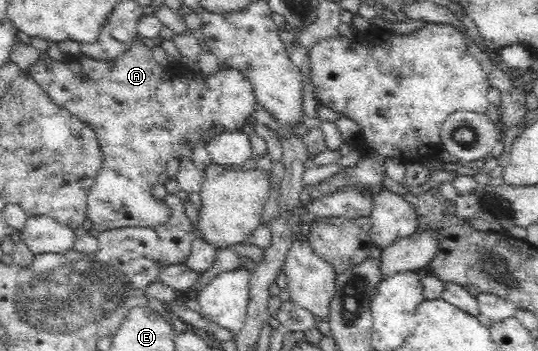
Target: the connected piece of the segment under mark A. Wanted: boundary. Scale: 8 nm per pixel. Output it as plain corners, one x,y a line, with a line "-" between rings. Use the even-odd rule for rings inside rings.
137,36
132,47
124,52
123,56
115,60
105,62
94,61
91,59
84,59
82,54
80,54
78,57
82,58
81,62
62,64
49,59
46,60
46,62
40,60
40,62
35,63
31,67
30,76
48,98
54,102
54,105
63,108
65,112
74,116
75,120
80,121
83,126
88,126
96,134
101,152
101,163
99,169
96,171
94,184
89,189
87,195
87,215
92,220
94,224
93,227
98,227
103,231
128,227
154,227
155,225
164,223
166,216
169,216
169,212
166,211
166,207
164,207
163,203
152,200
151,192
154,185
158,184
158,178
165,172
166,162
170,162
170,160
178,160
178,162
188,160
190,156
192,156
194,146
202,139
204,132
215,126
224,128
224,131
242,131
244,126
255,123
254,114
256,114
256,110
261,107
257,100
254,86
250,78
246,76
244,72
222,66
220,70
214,72
214,74
207,74
201,71
198,71
198,74
190,74
190,71
187,71
182,72
182,76
180,76
180,74
176,74
176,72
170,72
168,67
165,68
165,66
161,66
161,64
155,60
153,56
153,48
155,45
155,40

